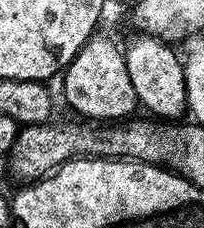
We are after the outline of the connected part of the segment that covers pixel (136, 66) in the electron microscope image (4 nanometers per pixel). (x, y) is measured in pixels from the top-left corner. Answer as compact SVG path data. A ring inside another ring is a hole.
M141 34L140 39L133 41L124 51L126 69L130 72L130 81L134 85L136 102L152 115L157 115L160 121L176 121L180 114L188 111L186 97L186 75L184 60L178 54L175 46L169 45L163 39L156 39L152 35Z

